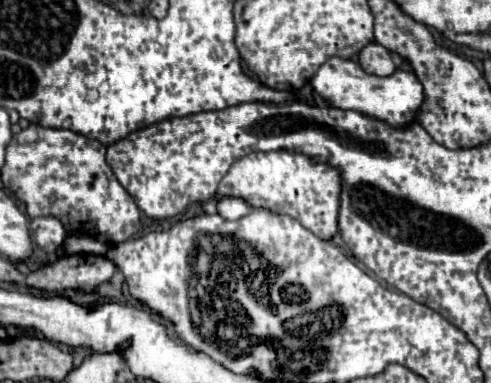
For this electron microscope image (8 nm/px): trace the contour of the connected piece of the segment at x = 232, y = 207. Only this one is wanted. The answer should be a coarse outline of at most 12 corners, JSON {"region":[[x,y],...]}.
{"region":[[220,198],[216,210],[226,220],[252,212],[240,198]]}

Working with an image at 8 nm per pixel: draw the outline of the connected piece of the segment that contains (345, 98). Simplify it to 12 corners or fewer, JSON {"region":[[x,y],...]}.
{"region":[[328,58],[310,84],[330,106],[392,128],[416,122],[414,72],[386,78]]}

